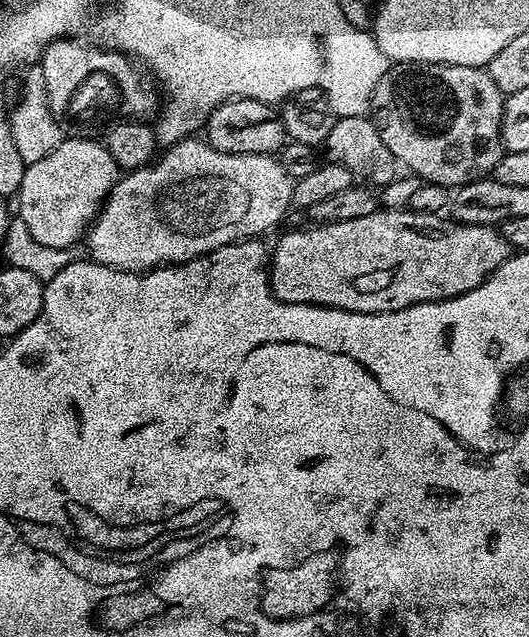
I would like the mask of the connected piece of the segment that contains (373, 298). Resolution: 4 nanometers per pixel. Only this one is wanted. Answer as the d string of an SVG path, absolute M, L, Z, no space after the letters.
M380 207L373 215L345 219L345 223L311 223L308 229L283 233L269 253L271 294L285 303L320 305L326 309L344 309L354 313L392 313L410 305L453 299L473 291L501 263L512 256L511 244L493 225L462 225L444 219L438 213L411 208Z

